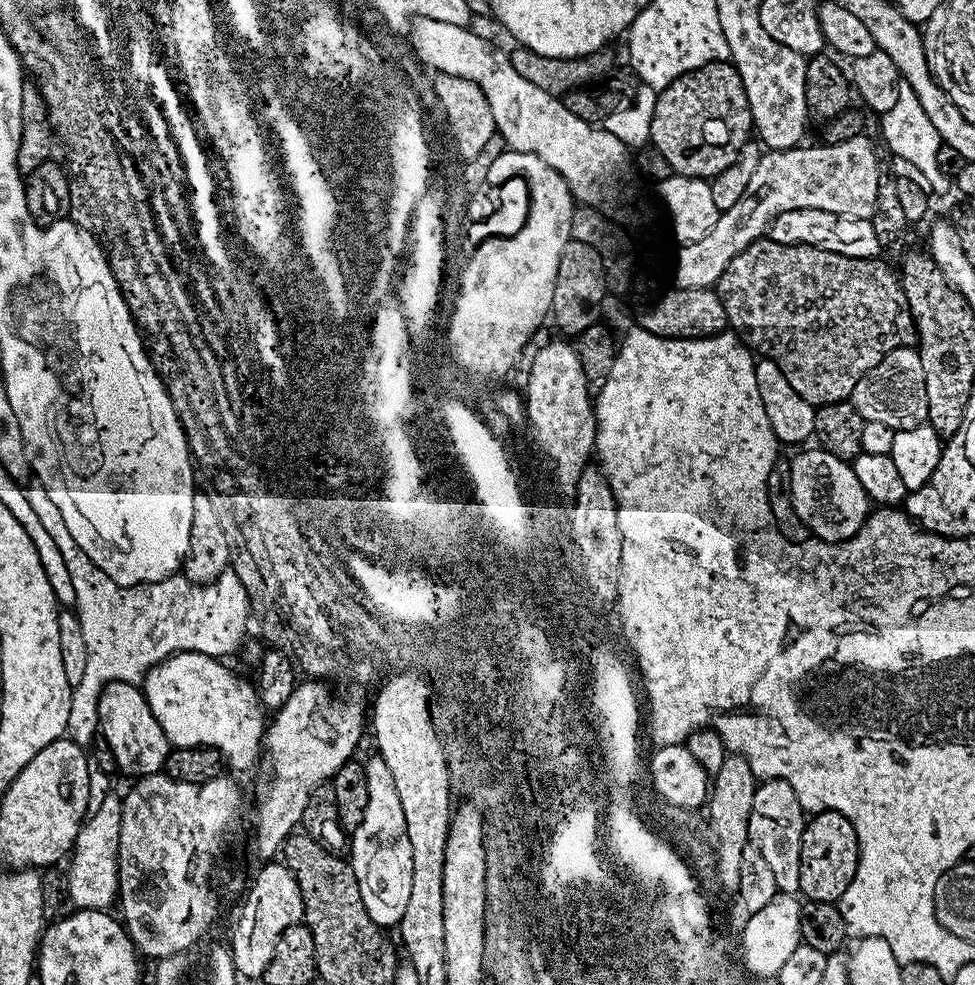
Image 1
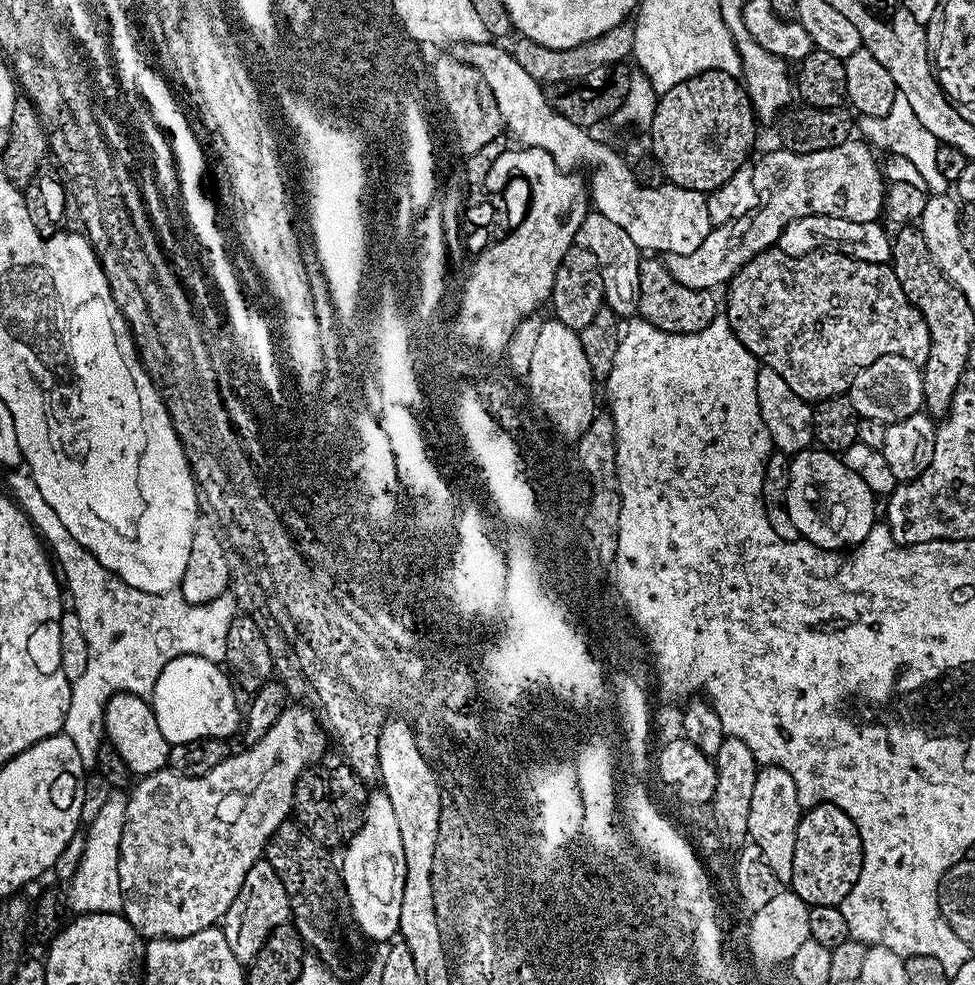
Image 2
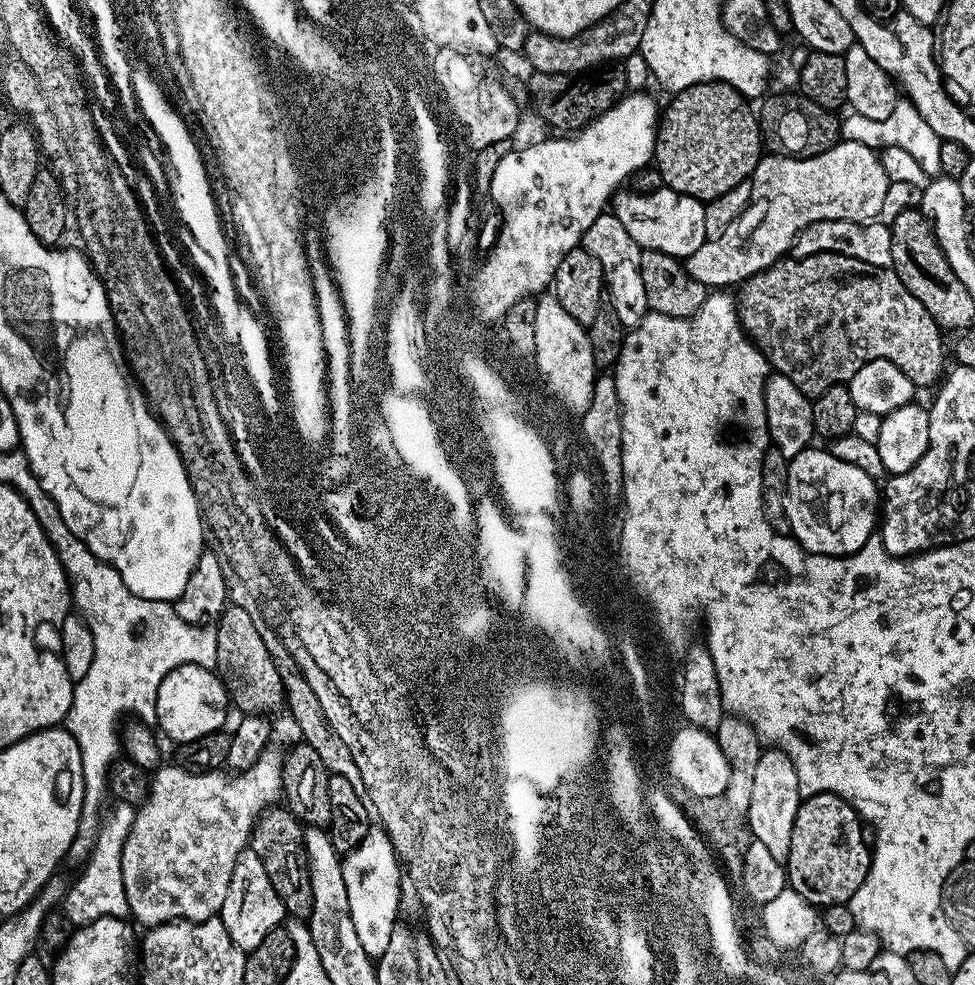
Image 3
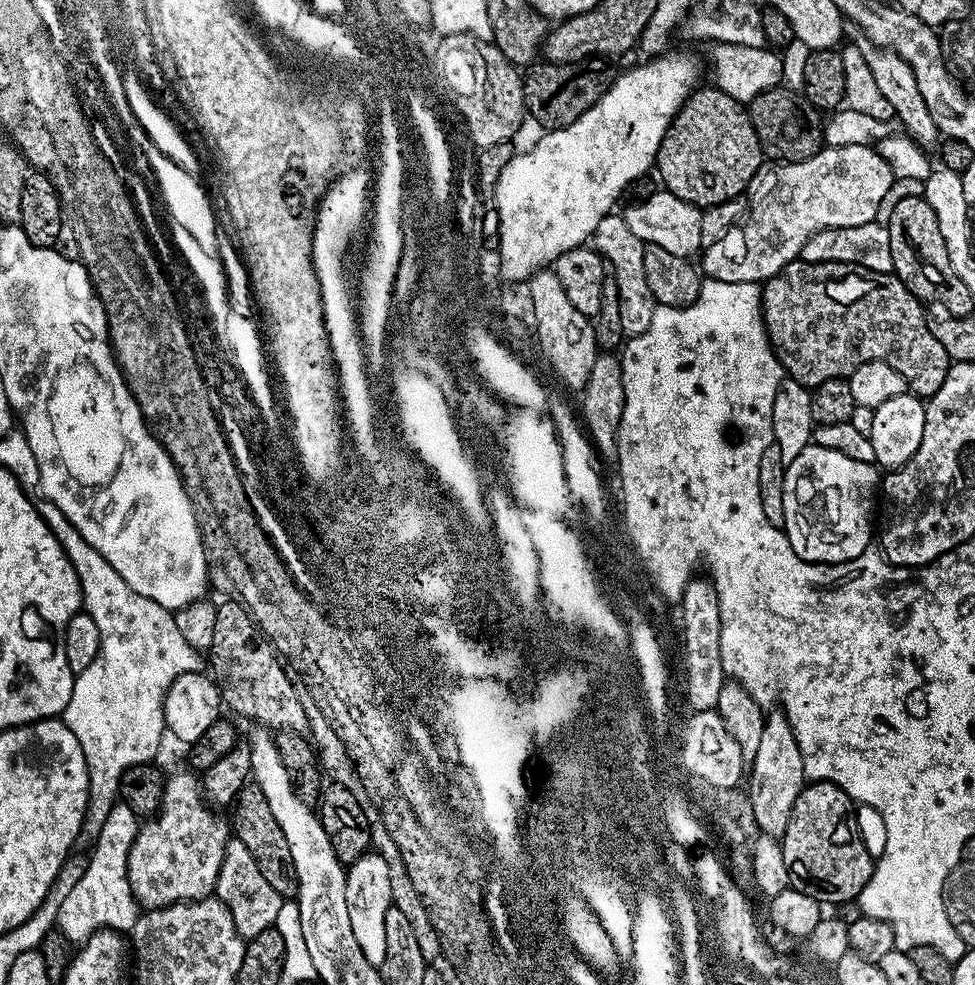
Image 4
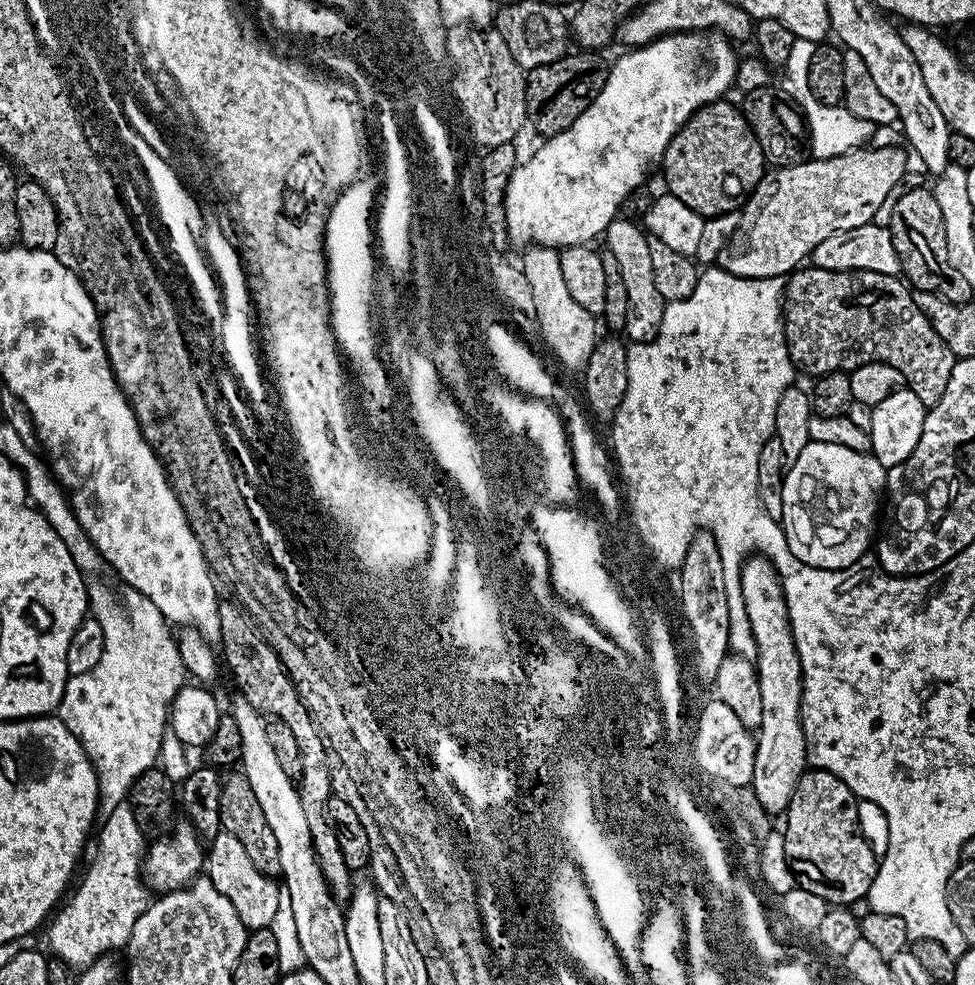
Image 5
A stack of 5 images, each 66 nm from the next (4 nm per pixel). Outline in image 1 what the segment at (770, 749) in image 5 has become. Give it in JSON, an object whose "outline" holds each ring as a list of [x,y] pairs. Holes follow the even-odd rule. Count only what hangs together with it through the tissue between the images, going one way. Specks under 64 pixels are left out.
{"outline":[[[765,780],[754,794],[754,806],[750,810],[748,838],[751,847],[762,854],[762,858],[774,873],[777,889],[784,894],[796,894],[800,890],[800,867],[802,866],[802,834],[806,823],[806,813],[798,802],[798,794],[790,782],[785,780]]]}

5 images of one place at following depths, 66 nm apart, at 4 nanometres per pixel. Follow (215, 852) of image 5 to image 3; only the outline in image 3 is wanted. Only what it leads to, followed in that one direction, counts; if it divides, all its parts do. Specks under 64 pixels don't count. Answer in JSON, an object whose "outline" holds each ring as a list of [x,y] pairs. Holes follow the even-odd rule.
{"outline":[[[251,850],[244,851],[234,866],[234,874],[230,878],[230,890],[226,890],[226,902],[222,902],[218,918],[226,926],[230,938],[245,954],[256,949],[262,943],[262,938],[266,938],[266,934],[270,934],[270,930],[281,927],[285,923],[284,898],[274,890],[274,886],[266,874],[266,866],[262,866],[262,858],[258,854],[251,852]]]}

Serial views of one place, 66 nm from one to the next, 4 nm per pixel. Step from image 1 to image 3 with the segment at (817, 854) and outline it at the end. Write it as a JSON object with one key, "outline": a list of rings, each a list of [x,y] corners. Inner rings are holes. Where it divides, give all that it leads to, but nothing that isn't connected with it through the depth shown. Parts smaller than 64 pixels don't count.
{"outline":[[[829,792],[803,797],[794,818],[794,834],[790,834],[787,883],[813,906],[847,904],[872,865],[870,844],[864,841],[864,832],[866,836],[865,825],[847,800]]]}

